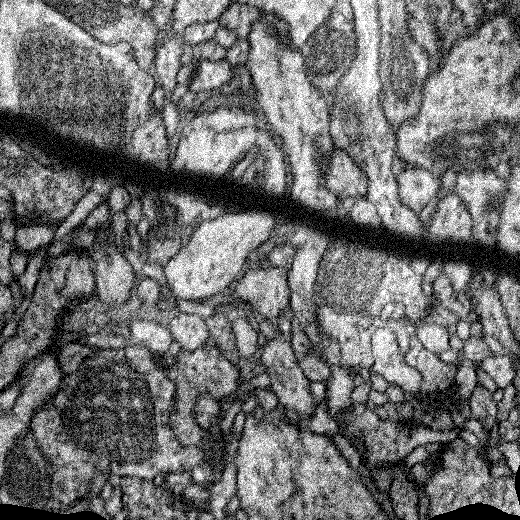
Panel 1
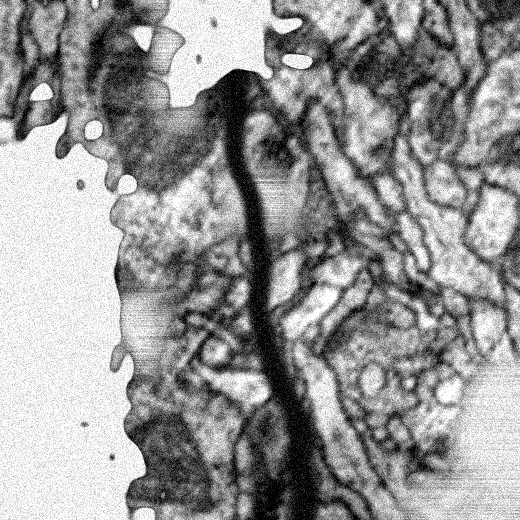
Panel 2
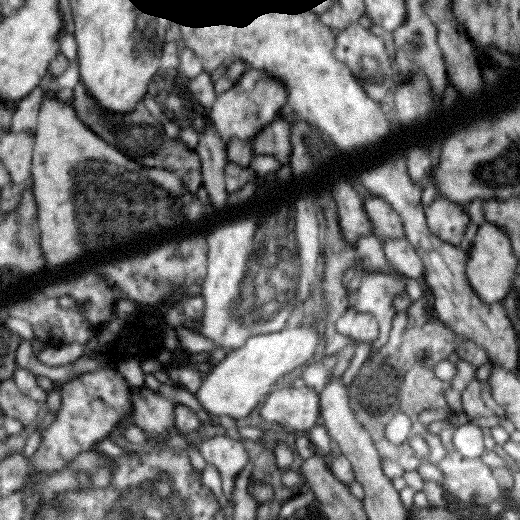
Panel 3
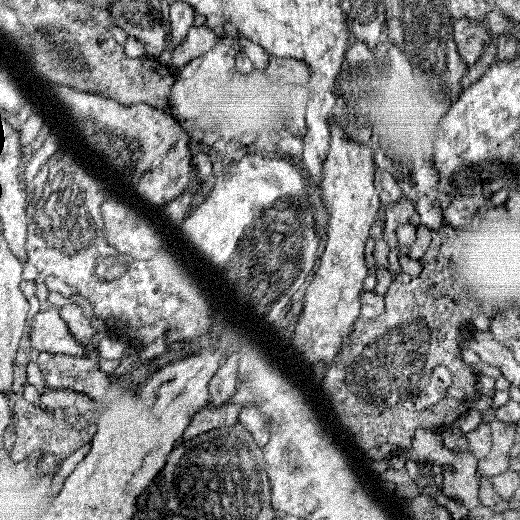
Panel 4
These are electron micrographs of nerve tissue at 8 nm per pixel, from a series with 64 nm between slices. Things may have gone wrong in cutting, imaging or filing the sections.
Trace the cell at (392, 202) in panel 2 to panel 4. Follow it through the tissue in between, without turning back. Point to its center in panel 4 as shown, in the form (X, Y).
(386, 188)

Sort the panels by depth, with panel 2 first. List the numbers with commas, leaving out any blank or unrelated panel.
2, 3, 1, 4

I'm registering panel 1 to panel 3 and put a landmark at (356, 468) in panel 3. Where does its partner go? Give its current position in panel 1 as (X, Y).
(318, 362)

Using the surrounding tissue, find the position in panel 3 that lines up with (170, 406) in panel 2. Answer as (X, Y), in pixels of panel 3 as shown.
(157, 477)

